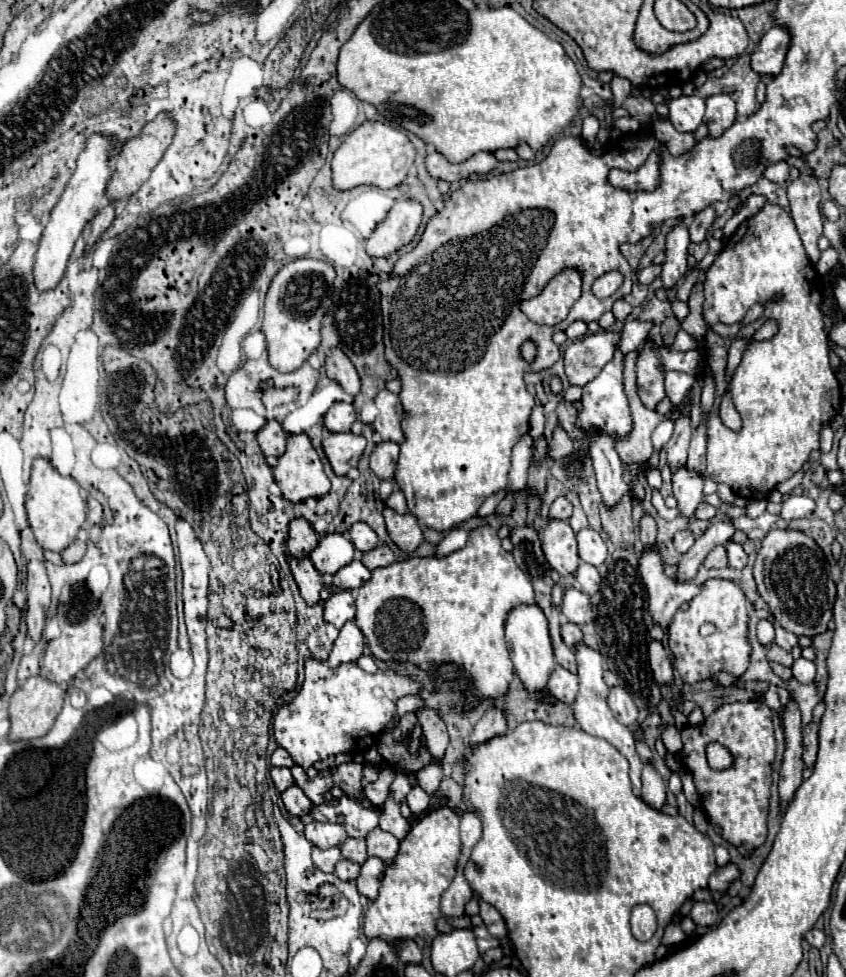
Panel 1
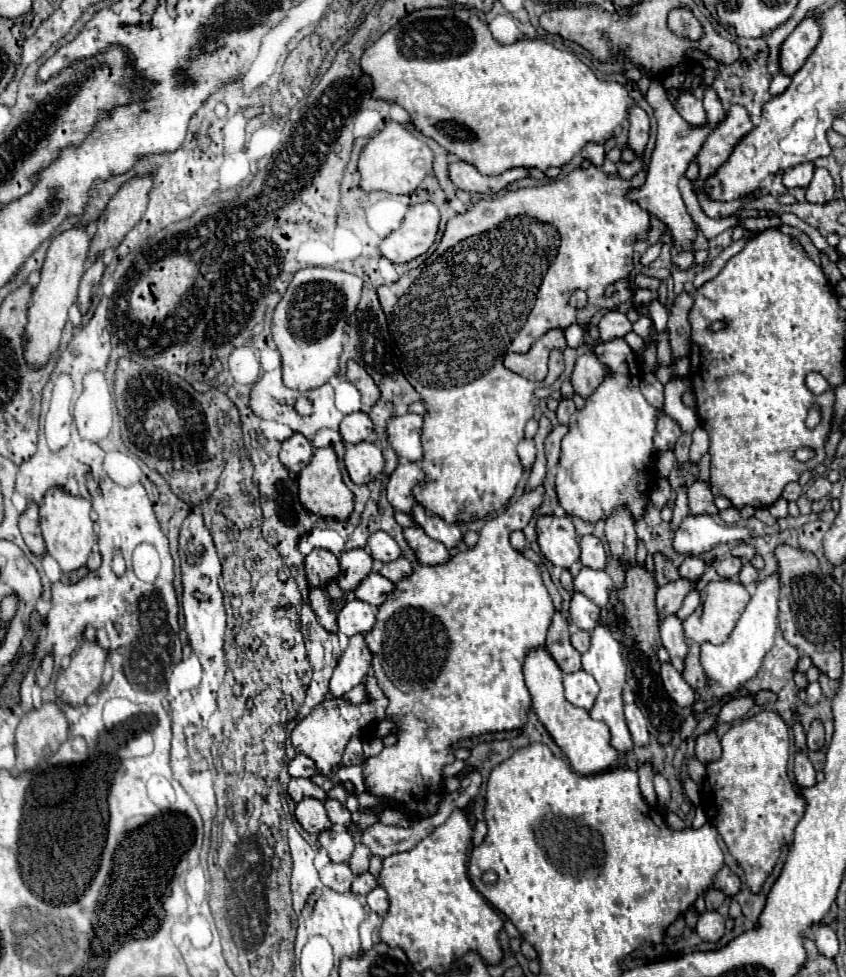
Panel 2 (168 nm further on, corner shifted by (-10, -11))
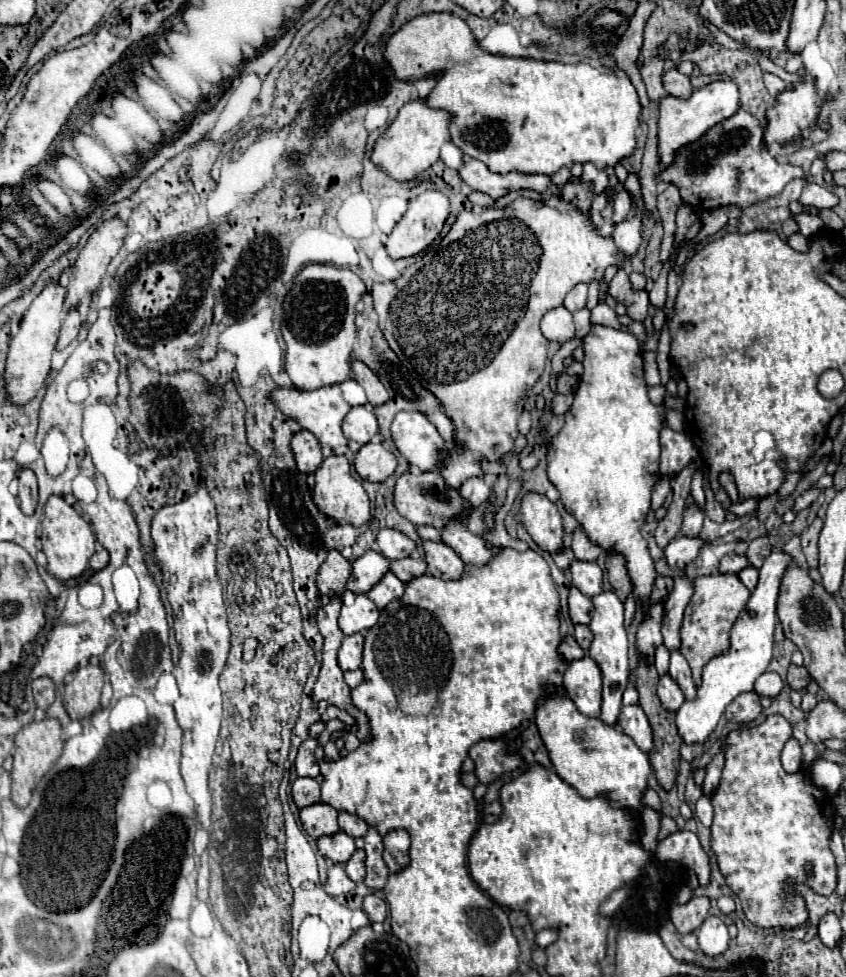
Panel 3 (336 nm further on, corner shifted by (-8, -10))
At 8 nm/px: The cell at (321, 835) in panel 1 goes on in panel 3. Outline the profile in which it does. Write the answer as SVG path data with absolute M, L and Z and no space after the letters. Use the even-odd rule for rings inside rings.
M338 831L334 835L320 837L318 851L324 857L332 859L334 863L346 863L352 857L352 853L356 851L356 845L354 845L354 839L350 835L346 835L344 831Z

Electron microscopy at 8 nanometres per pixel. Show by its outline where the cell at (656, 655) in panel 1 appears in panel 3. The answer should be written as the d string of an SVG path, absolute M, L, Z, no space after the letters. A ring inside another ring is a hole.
M670 675L660 677L660 681L658 681L658 697L660 697L662 705L666 709L670 709L670 711L676 711L686 701L682 689L678 687L678 683Z

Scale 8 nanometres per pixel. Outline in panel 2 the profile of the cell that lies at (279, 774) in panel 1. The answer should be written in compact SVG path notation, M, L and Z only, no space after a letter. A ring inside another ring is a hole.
M292 778L290 784L288 784L288 794L294 802L300 802L306 796L316 798L316 800L326 798L326 792L320 786L316 786L310 778Z

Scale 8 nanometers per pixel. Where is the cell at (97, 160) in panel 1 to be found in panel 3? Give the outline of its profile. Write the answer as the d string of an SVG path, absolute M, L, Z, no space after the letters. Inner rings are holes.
M48 279L44 289L30 303L28 311L22 317L18 333L10 341L6 359L6 389L10 389L10 397L12 401L18 401L18 405L30 401L50 373L52 353L56 349L62 319L66 315L64 301L66 301L66 287L62 287L58 279Z

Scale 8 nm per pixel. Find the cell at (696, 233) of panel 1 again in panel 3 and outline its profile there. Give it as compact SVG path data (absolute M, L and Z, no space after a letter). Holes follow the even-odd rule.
M740 109L726 121L714 125L702 139L682 147L674 165L662 169L660 177L668 183L676 183L682 199L696 207L696 213L712 211L724 205L738 205L744 209L772 199L802 173L794 165L778 163L762 145L762 133L764 129L760 121Z

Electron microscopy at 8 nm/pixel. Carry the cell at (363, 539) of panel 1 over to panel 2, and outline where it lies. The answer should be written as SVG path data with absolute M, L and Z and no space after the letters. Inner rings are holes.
M374 532L370 538L368 538L368 548L370 548L370 554L374 560L380 560L380 562L392 562L396 558L402 556L402 550L400 546L396 544L396 540L386 534L386 532Z

